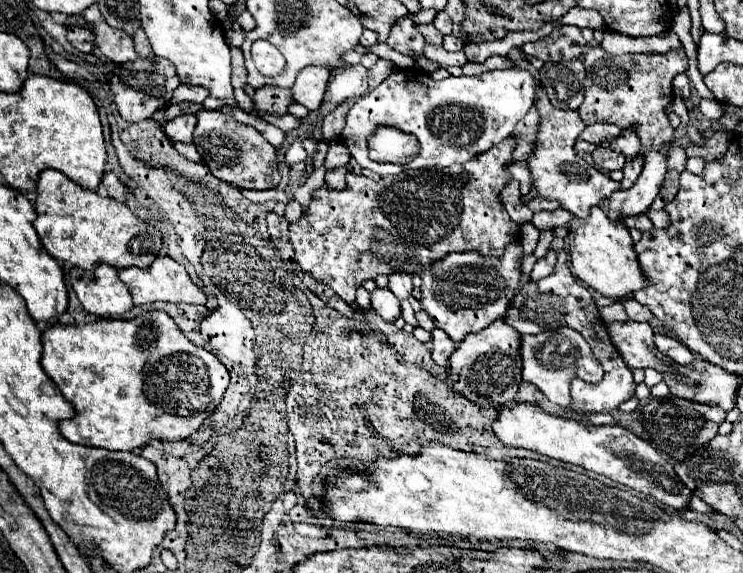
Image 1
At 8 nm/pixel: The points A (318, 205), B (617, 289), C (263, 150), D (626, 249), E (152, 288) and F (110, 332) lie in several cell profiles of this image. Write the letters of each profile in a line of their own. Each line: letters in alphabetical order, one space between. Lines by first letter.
A
B D
C
E
F

